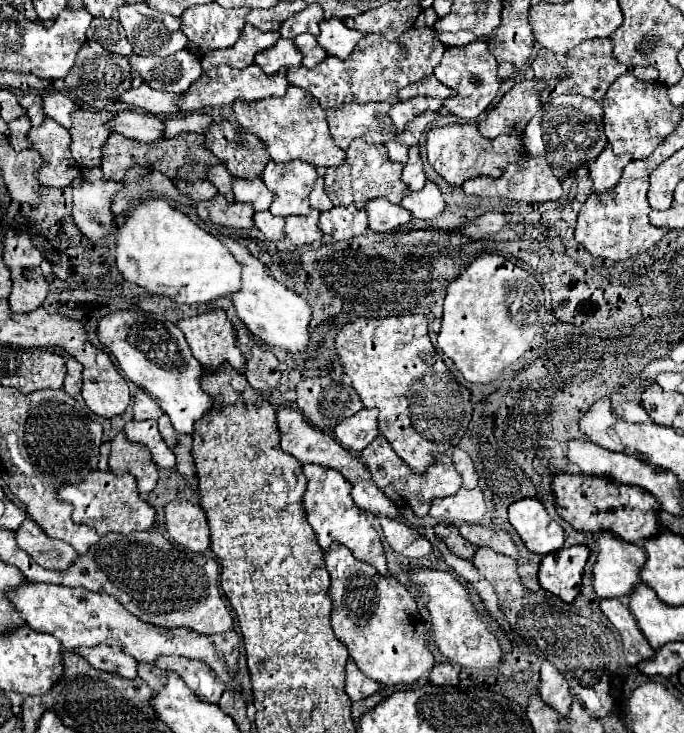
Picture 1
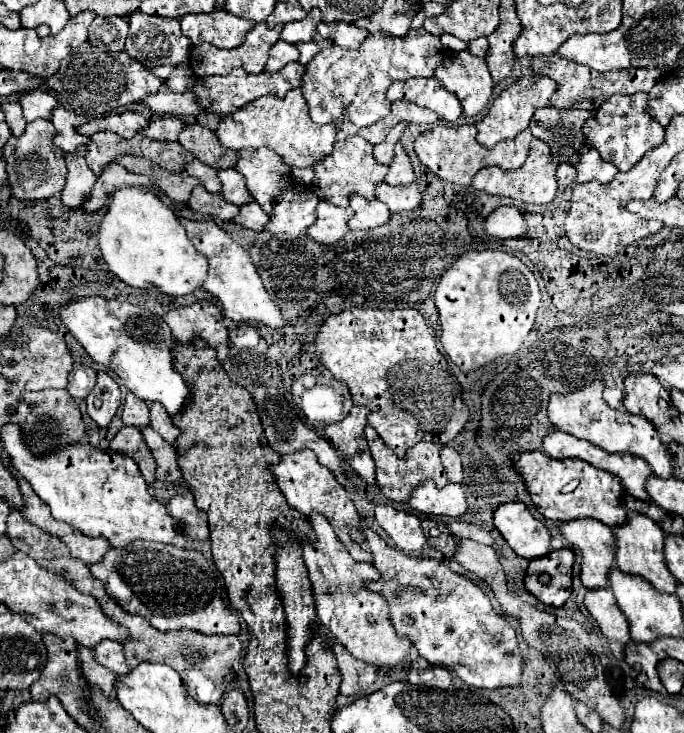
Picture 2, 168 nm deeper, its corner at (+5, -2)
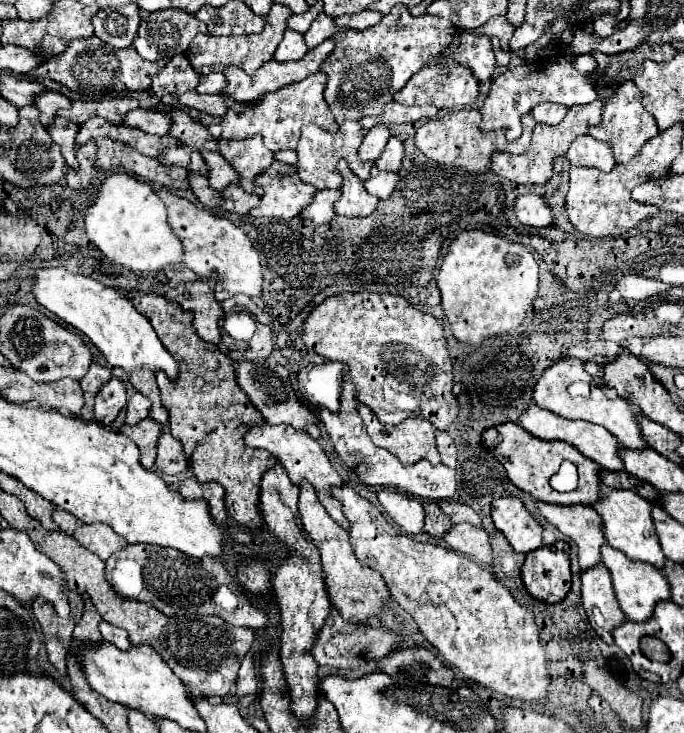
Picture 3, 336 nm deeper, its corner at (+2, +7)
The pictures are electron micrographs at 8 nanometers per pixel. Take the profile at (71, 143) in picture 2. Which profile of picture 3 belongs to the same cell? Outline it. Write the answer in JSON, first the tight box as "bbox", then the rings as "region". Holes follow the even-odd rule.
{"bbox":[33,89,69,125],"region":[[[47,89],[33,99],[33,105],[39,109],[39,121],[43,121],[43,125],[49,125],[55,119],[57,111],[63,109],[65,105],[69,105],[69,99],[59,91]]]}

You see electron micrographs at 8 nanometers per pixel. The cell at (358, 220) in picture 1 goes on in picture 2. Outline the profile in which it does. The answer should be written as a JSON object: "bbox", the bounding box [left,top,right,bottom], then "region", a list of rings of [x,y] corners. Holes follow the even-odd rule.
{"bbox":[308,202,352,246],"region":[[[320,202],[318,204],[318,218],[312,224],[312,228],[308,228],[308,236],[320,244],[326,244],[326,246],[334,244],[344,238],[350,218],[352,218],[350,208],[338,208],[334,204]]]}

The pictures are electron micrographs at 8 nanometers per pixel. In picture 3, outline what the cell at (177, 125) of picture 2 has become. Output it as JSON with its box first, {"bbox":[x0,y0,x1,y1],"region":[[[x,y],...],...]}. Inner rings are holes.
{"bbox":[123,109,171,135],"region":[[[135,109],[125,115],[123,125],[141,129],[149,135],[165,135],[171,125],[171,117],[167,111],[151,111],[151,109]]]}

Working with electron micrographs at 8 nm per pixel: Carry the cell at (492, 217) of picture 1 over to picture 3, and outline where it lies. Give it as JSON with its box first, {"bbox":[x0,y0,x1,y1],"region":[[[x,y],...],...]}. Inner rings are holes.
{"bbox":[515,195,555,227],"region":[[[539,195],[517,197],[515,215],[523,225],[529,225],[529,227],[549,227],[555,221],[549,203]]]}

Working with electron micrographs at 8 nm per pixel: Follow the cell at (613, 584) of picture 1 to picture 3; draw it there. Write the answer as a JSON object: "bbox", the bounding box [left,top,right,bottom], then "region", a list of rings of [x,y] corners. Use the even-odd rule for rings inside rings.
{"bbox":[537,501,605,569],"region":[[[537,501],[539,515],[555,525],[565,537],[569,537],[577,545],[577,553],[581,559],[581,569],[589,569],[601,561],[599,549],[605,543],[603,537],[603,521],[589,505],[553,505]]]}

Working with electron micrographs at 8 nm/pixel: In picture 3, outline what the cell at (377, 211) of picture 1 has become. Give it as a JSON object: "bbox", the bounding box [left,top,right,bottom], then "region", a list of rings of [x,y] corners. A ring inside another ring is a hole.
{"bbox":[335,173,379,217],"region":[[[353,173],[343,175],[343,185],[341,185],[341,197],[335,201],[335,213],[337,215],[347,215],[347,217],[367,217],[375,211],[379,199],[371,197],[363,189],[363,181],[355,177]]]}

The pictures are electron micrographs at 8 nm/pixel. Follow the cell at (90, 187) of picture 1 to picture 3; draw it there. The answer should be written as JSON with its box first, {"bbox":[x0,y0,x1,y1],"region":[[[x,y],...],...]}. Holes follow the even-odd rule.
{"bbox":[47,117,79,167],"region":[[[55,117],[55,121],[47,127],[49,135],[53,137],[53,141],[61,147],[63,159],[69,167],[77,167],[77,159],[75,159],[75,133],[79,131],[79,127],[63,117]]]}

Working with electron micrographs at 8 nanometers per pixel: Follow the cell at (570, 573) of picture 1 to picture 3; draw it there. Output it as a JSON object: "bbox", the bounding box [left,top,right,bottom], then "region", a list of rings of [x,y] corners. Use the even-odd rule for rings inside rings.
{"bbox":[521,541,571,603],"region":[[[557,541],[527,555],[521,579],[529,595],[543,603],[559,603],[571,587],[569,545]]]}

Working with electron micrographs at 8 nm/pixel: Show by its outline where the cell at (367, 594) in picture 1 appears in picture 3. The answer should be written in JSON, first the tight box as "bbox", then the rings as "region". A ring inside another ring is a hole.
{"bbox":[299,481,391,623],"region":[[[301,481],[299,489],[301,489],[301,493],[299,493],[299,515],[301,515],[305,531],[313,537],[313,543],[321,551],[321,565],[323,565],[323,571],[327,575],[327,591],[329,591],[331,603],[339,609],[339,613],[343,617],[347,617],[351,621],[373,623],[373,617],[377,617],[381,607],[385,603],[389,603],[389,599],[391,599],[385,581],[381,579],[381,575],[375,569],[365,567],[355,557],[353,547],[349,543],[349,533],[329,517],[325,507],[319,503],[313,485],[309,481]]]}

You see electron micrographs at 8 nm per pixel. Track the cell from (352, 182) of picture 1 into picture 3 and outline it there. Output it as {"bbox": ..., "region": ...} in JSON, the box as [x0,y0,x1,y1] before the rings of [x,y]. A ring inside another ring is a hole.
{"bbox":[295,121,371,189],"region":[[[345,121],[345,123],[339,125],[337,131],[325,131],[319,125],[305,125],[301,129],[301,139],[299,139],[297,149],[295,149],[297,151],[297,159],[299,159],[297,161],[299,177],[303,181],[311,183],[315,189],[339,189],[343,177],[337,173],[337,163],[341,159],[345,159],[349,171],[365,181],[367,173],[371,169],[371,161],[367,161],[367,163],[359,161],[359,155],[357,155],[359,141],[363,141],[363,133],[361,133],[359,121]]]}

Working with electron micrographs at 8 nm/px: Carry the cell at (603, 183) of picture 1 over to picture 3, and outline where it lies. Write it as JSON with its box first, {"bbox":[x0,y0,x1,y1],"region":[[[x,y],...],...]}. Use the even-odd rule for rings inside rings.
{"bbox":[567,135,615,171],"region":[[[589,135],[577,137],[567,155],[571,165],[587,165],[587,167],[597,167],[601,171],[611,171],[615,167],[615,159],[611,157],[611,147],[603,145],[603,141],[595,141]]]}

